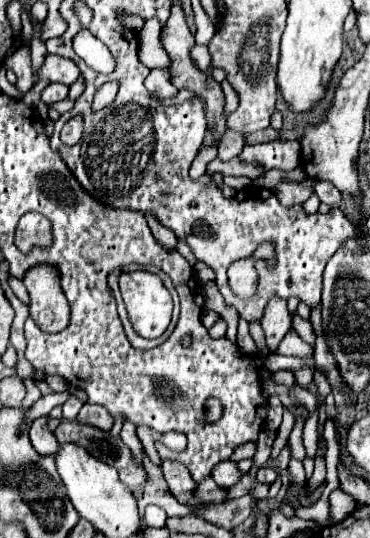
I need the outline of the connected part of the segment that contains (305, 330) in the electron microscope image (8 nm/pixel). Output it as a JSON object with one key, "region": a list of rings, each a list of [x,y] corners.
{"region":[[[293,314],[291,318],[293,318],[293,330],[295,330],[303,340],[307,340],[309,344],[313,344],[315,338],[311,336],[311,324],[309,324],[307,320],[303,320],[301,316],[297,316],[297,314]]]}

